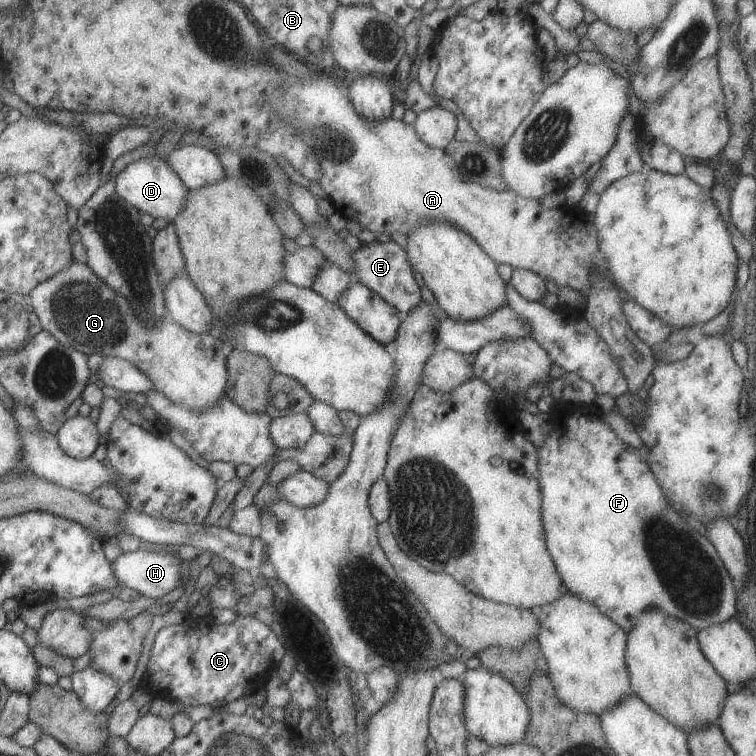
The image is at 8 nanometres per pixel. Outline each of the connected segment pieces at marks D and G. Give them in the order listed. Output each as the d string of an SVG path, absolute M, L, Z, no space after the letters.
M157 155L140 158L127 164L117 176L115 176L115 192L117 196L124 198L139 212L151 215L154 218L163 218L167 223L173 222L177 214L185 206L188 188L179 180L179 177L169 165L159 159Z
M71 262L65 270L61 270L53 278L39 282L28 296L30 307L37 315L41 328L51 334L57 342L63 346L71 346L87 356L89 354L107 355L131 362L149 378L151 384L155 386L155 390L161 392L169 402L183 406L185 410L201 412L207 410L209 406L213 406L219 398L225 398L226 358L231 351L229 345L223 344L219 338L215 338L209 333L187 332L170 318L159 320L157 324L141 322L133 314L129 302L123 296L115 294L83 262Z

